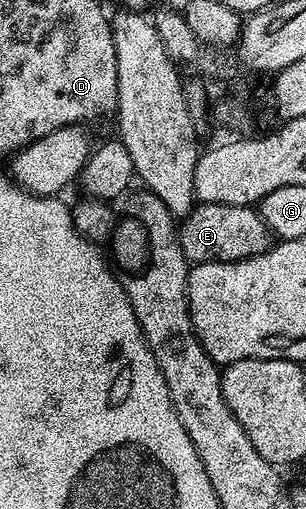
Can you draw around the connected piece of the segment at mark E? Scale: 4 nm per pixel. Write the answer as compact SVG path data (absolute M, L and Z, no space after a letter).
M204 202L182 219L177 230L181 252L188 263L233 262L236 258L251 258L272 245L273 235L263 219L250 206L209 204Z

